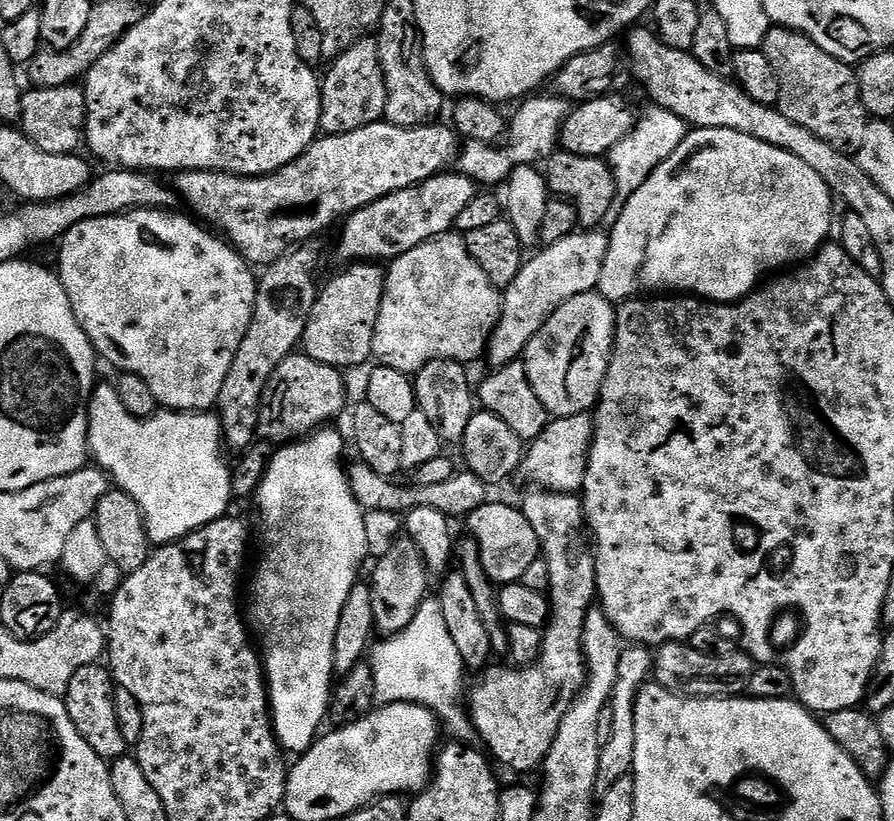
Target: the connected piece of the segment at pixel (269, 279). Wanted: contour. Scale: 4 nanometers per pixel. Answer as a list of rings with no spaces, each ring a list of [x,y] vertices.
[[[297,246],[287,252],[282,258],[267,265],[259,273],[256,286],[256,301],[254,314],[250,318],[250,330],[246,330],[246,338],[242,338],[242,346],[238,346],[238,354],[234,354],[234,362],[230,362],[230,374],[226,374],[226,382],[222,382],[222,390],[216,399],[215,415],[220,417],[220,434],[229,449],[236,454],[243,453],[251,448],[257,439],[256,427],[262,394],[266,390],[266,382],[278,370],[278,366],[287,356],[297,351],[298,345],[303,341],[306,322],[310,310],[316,301],[318,283],[316,284],[316,267],[320,264],[320,252],[316,246]]]

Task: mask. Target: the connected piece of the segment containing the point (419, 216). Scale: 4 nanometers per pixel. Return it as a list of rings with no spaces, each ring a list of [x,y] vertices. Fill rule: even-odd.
[[[454,170],[430,177],[426,183],[395,191],[345,219],[336,252],[343,262],[382,262],[408,253],[418,245],[449,233],[463,207],[478,195],[478,186]]]

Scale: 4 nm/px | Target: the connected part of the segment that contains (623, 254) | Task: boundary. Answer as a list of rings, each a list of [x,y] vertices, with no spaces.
[[[692,128],[688,135],[682,138],[682,142],[674,150],[674,154],[670,154],[670,158],[663,160],[652,171],[650,178],[646,178],[646,182],[642,182],[642,186],[631,189],[627,196],[628,201],[625,202],[624,209],[620,213],[618,213],[619,211],[615,213],[615,216],[617,215],[616,225],[613,226],[612,232],[607,233],[608,249],[602,272],[595,286],[595,291],[613,302],[640,298],[645,294],[691,294],[705,302],[735,304],[736,301],[742,300],[751,292],[756,291],[758,285],[765,279],[764,272],[776,274],[787,269],[784,268],[787,264],[796,266],[815,256],[825,241],[829,239],[828,231],[831,228],[833,231],[834,228],[834,220],[832,224],[834,197],[826,183],[818,176],[817,171],[813,167],[806,166],[805,162],[796,158],[794,154],[790,154],[778,146],[770,146],[770,142],[750,138],[750,134],[738,134],[738,130]]]

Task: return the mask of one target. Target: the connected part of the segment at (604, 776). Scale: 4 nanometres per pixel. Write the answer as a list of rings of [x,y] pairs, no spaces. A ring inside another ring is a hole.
[[[628,644],[621,647],[618,658],[618,678],[614,678],[614,690],[610,706],[614,710],[614,718],[610,722],[610,739],[600,746],[598,758],[598,776],[596,778],[597,793],[610,790],[618,778],[629,775],[634,762],[634,706],[636,696],[649,683],[654,672],[654,652],[651,647],[640,644]]]

